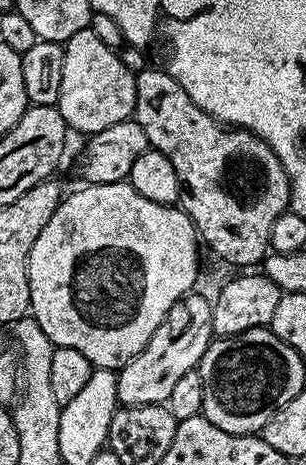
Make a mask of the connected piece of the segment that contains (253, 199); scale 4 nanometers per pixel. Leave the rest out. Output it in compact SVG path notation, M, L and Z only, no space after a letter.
M146 68L137 73L136 106L132 118L140 130L144 130L150 147L172 162L185 192L180 207L190 216L201 243L205 247L207 244L224 263L235 264L238 267L235 269L249 269L246 268L249 264L261 265L270 248L272 222L290 207L288 177L273 150L255 132L227 126L209 116L192 102L192 98L188 98L188 94L184 94L184 86L163 69L161 72L158 68Z

